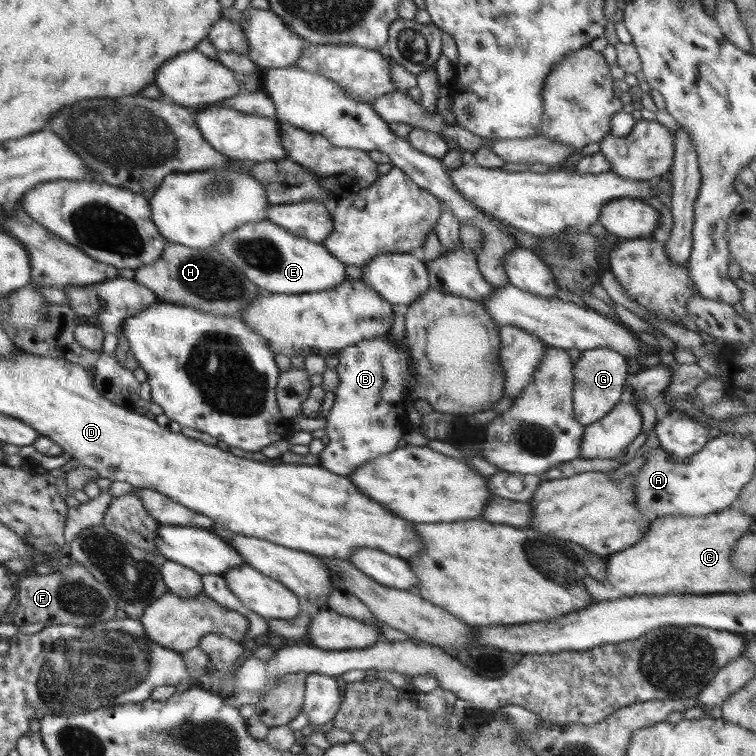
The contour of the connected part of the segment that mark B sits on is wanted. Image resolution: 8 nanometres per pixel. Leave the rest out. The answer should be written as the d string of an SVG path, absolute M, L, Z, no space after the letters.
M388 332L382 337L358 341L355 345L340 350L336 374L339 380L338 388L334 390L334 405L325 422L325 430L330 442L319 453L317 465L334 474L349 476L353 470L365 462L396 450L398 442L407 431L403 398L405 398L404 391L411 388L410 382L413 381L413 376L411 375L411 356L405 338L400 345L394 344Z

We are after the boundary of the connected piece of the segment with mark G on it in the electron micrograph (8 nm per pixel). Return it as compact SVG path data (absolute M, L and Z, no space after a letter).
M598 347L582 351L580 359L575 362L573 368L573 411L576 422L580 422L584 426L590 425L599 421L618 404L628 376L626 366L628 364L625 356L617 350Z

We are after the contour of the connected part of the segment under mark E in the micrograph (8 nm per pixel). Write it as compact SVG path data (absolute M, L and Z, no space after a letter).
M268 220L249 222L238 229L232 229L230 233L224 234L222 240L213 249L233 262L238 269L243 271L244 276L247 276L247 280L268 294L311 293L331 289L333 286L348 280L345 264L336 259L332 253L326 251L322 244L300 238Z

